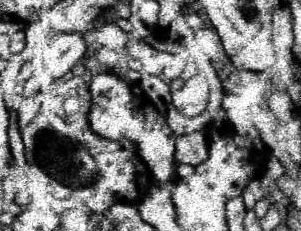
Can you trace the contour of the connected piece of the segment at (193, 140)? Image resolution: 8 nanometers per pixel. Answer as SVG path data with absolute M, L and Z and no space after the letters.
M189 133L189 135L179 135L175 139L175 161L177 163L187 163L191 167L199 165L207 157L205 151L205 137L201 133Z

